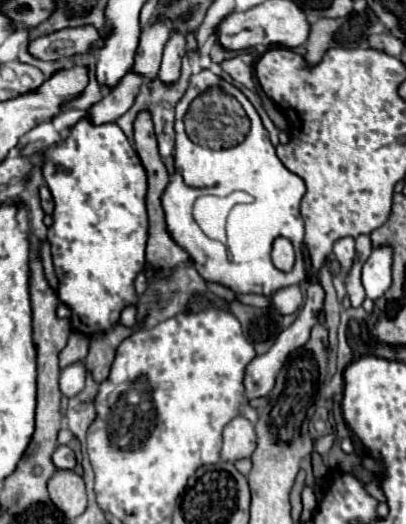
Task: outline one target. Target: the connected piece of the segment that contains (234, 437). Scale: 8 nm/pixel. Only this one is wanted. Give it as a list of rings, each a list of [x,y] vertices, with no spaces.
[[[232,418],[224,432],[222,432],[222,450],[220,450],[220,458],[224,462],[236,462],[242,458],[250,458],[250,454],[256,448],[256,432],[254,426],[244,418]]]

